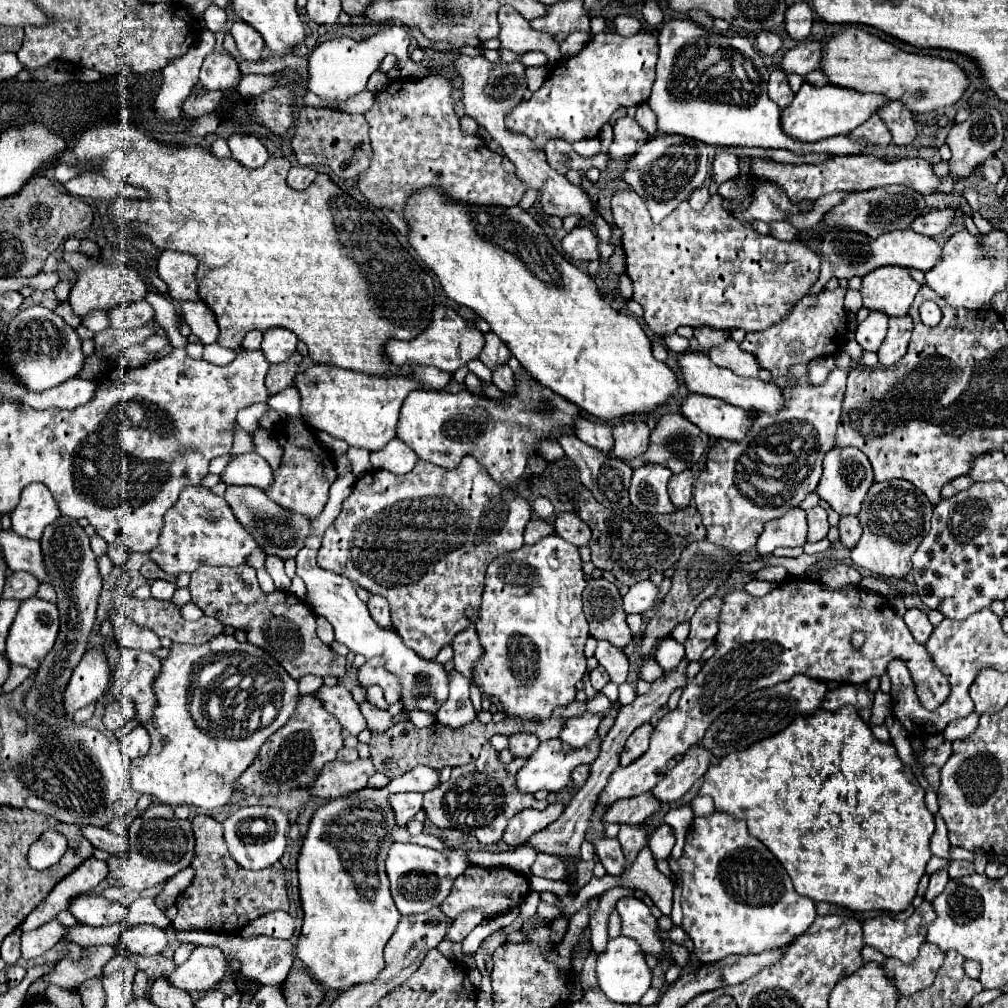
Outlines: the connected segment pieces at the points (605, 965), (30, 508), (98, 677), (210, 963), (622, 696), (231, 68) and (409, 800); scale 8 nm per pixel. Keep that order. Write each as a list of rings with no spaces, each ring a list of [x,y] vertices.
[[[627,936],[609,938],[605,952],[597,956],[595,972],[597,972],[599,988],[605,992],[609,1000],[619,1004],[637,1004],[651,986],[651,970],[645,964],[645,956],[637,946],[637,942],[633,942]]]
[[[31,484],[23,490],[19,506],[11,512],[11,530],[23,538],[39,540],[45,526],[59,516],[57,502],[43,484]]]
[[[101,644],[89,650],[73,670],[73,676],[65,692],[67,714],[73,714],[79,708],[85,708],[95,700],[99,700],[105,688],[109,686],[109,680],[111,680],[111,666],[107,660],[107,652]]]
[[[197,946],[189,960],[177,966],[175,972],[169,974],[173,986],[189,992],[189,990],[211,990],[215,988],[227,972],[227,960],[223,952],[215,946]]]
[[[627,682],[620,684],[618,689],[619,689],[618,701],[622,706],[631,704],[631,702],[633,702],[633,700],[635,700],[635,698],[638,696],[636,689]]]
[[[213,52],[205,58],[199,80],[203,88],[209,92],[225,92],[225,90],[233,90],[239,84],[241,70],[233,56]]]
[[[393,794],[391,810],[395,810],[395,818],[399,818],[399,828],[413,820],[413,816],[421,810],[423,794]]]

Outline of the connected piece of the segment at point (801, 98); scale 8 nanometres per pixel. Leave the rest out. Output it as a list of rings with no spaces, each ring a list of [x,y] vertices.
[[[803,82],[799,92],[795,94],[795,100],[781,110],[781,126],[787,136],[799,142],[819,142],[823,138],[849,134],[853,128],[863,124],[887,102],[889,100],[885,96],[877,96],[877,94],[861,94],[857,90],[833,86],[833,84],[813,86],[809,82]]]

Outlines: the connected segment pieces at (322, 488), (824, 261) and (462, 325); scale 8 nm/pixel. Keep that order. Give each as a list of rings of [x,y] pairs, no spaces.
[[[281,420],[273,428],[273,438],[283,448],[283,460],[279,470],[275,472],[275,482],[271,484],[265,494],[287,512],[303,514],[307,520],[315,520],[329,498],[329,488],[337,480],[335,472],[335,458],[331,452],[315,438],[309,426],[301,420]]]
[[[825,218],[817,224],[817,228],[811,230],[799,230],[799,242],[807,244],[809,250],[815,250],[821,258],[821,274],[815,286],[811,288],[811,294],[825,288],[825,284],[831,278],[853,278],[853,276],[865,276],[873,272],[875,268],[893,264],[893,266],[905,266],[905,268],[919,268],[923,272],[931,270],[941,254],[941,246],[923,234],[907,230],[893,230],[887,234],[881,234],[879,238],[871,238],[867,234],[859,234],[845,228],[831,228],[825,224]]]
[[[435,306],[431,324],[419,336],[415,336],[409,342],[387,340],[383,356],[395,368],[411,364],[411,366],[437,366],[443,372],[455,372],[457,368],[465,366],[469,360],[477,358],[481,348],[483,348],[483,336],[475,326],[467,326],[467,322],[447,306]]]

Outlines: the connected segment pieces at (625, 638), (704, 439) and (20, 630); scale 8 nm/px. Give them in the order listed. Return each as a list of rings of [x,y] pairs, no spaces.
[[[591,578],[583,592],[583,608],[591,628],[591,636],[607,640],[617,648],[625,648],[633,634],[627,626],[627,614],[623,612],[619,588],[605,578]]]
[[[665,414],[665,416],[661,416],[659,424],[651,432],[649,450],[643,454],[643,458],[633,460],[631,468],[639,468],[645,462],[657,462],[661,466],[667,466],[673,474],[679,474],[679,472],[691,468],[695,462],[699,462],[699,458],[703,456],[707,446],[709,446],[709,436],[703,434],[693,422],[689,422],[681,414]]]
[[[39,598],[23,600],[19,606],[19,612],[15,616],[15,622],[9,630],[9,636],[7,636],[7,652],[5,654],[7,654],[9,662],[37,670],[37,666],[43,662],[43,658],[53,648],[57,630],[59,630],[59,612],[57,612],[55,604],[39,600]]]

